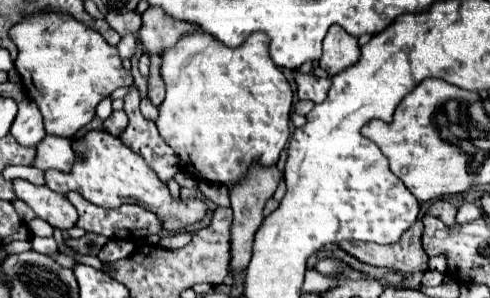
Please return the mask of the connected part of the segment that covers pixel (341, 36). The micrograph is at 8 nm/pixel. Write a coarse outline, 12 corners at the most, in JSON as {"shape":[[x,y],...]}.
{"shape":[[330,27],[320,67],[332,77],[360,59],[358,39]]}

